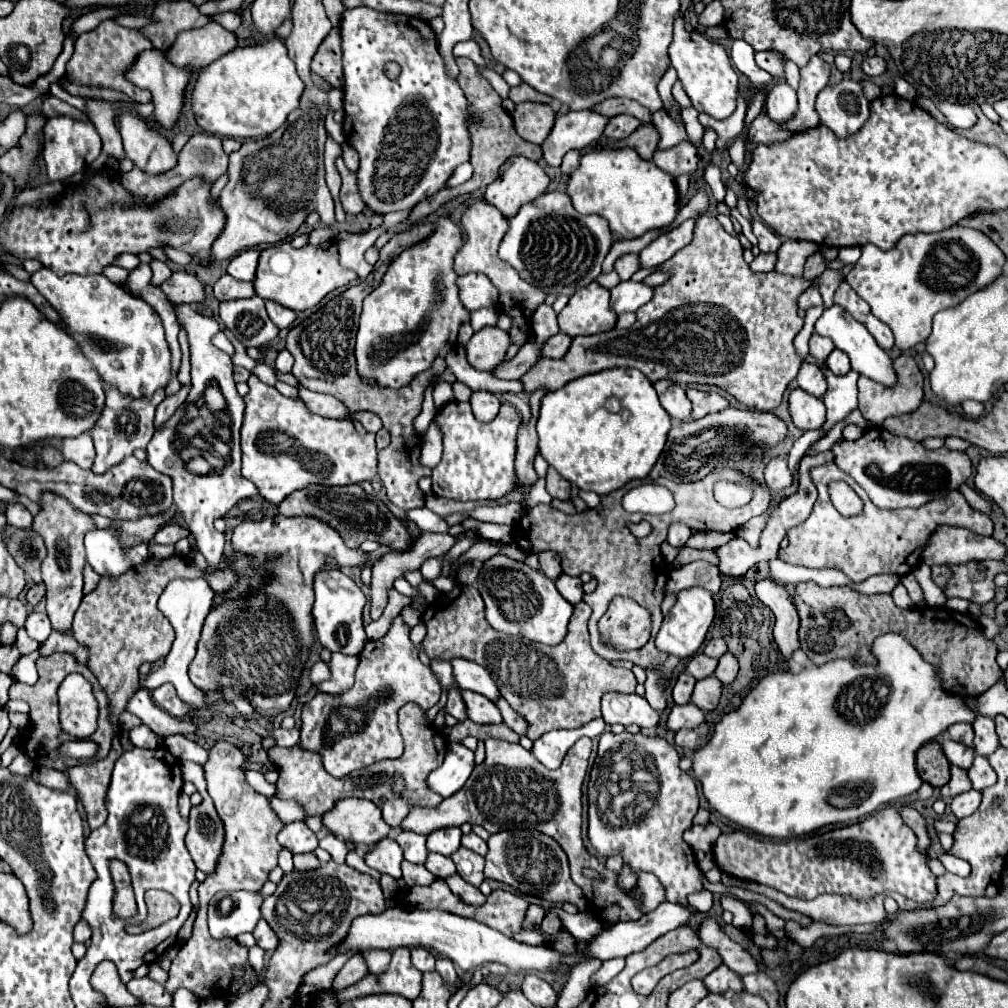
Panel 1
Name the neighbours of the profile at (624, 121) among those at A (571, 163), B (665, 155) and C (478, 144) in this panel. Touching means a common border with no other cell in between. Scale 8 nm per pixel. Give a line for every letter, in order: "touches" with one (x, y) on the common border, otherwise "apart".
A: apart
B: apart
C: apart

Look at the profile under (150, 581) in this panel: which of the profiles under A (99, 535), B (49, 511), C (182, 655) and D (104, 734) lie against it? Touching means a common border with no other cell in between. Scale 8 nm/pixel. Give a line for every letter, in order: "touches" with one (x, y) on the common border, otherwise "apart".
A: touches (124, 571)
B: touches (75, 612)
C: touches (166, 617)
D: touches (108, 700)

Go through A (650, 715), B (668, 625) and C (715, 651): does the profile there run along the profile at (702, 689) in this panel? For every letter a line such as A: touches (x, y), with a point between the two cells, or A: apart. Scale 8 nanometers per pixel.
A: apart
B: apart
C: apart

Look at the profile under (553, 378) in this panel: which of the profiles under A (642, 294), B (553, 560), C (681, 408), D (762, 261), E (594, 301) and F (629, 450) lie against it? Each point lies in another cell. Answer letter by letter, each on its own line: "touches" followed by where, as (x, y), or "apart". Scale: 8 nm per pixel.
A: touches (648, 301)
B: apart
C: touches (669, 380)
D: touches (759, 272)
E: touches (594, 334)
F: touches (602, 371)

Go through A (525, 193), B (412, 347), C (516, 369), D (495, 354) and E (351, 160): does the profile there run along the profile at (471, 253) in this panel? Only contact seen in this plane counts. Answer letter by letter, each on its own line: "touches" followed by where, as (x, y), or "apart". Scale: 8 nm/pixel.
A: touches (496, 208)
B: touches (458, 249)
C: touches (526, 343)
D: touches (509, 338)
E: apart

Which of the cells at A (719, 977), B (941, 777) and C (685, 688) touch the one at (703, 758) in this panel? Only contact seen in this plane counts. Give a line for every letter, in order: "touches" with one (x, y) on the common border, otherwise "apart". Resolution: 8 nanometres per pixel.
A: apart
B: touches (915, 760)
C: apart

